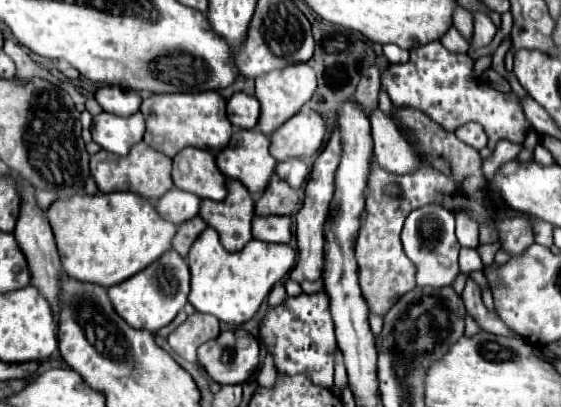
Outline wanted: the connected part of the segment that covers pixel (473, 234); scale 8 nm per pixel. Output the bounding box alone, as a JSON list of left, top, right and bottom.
[455,212,479,247]

